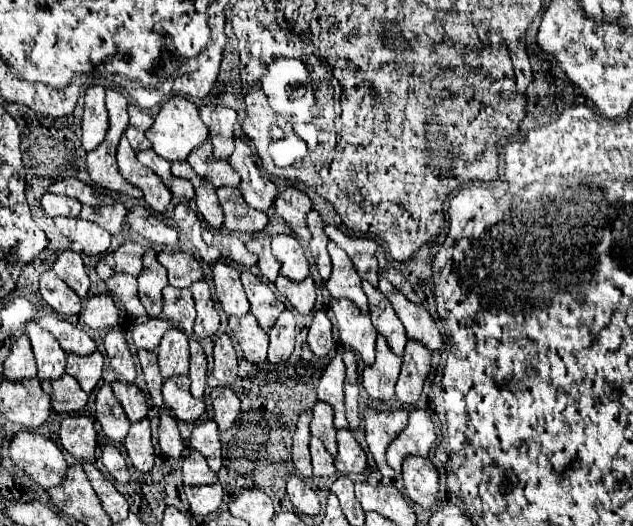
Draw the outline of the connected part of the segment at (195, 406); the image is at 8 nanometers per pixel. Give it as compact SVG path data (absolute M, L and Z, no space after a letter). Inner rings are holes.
M187 375L169 377L163 383L163 399L165 399L165 407L171 409L173 415L181 421L197 421L205 413L205 403L201 399L191 397L189 393Z

